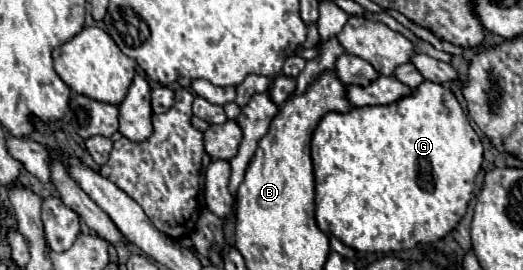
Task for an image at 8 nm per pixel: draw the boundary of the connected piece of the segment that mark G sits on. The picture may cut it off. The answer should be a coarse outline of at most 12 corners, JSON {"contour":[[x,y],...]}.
{"contour":[[454,93],[328,113],[318,227],[356,251],[432,243],[482,141]]}

